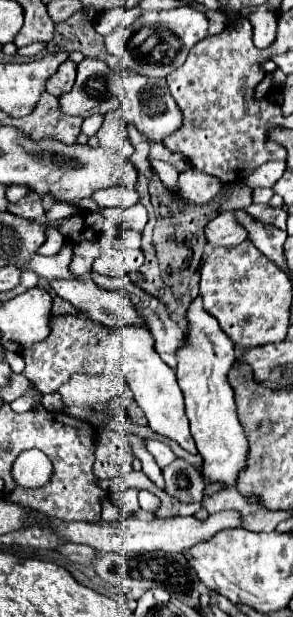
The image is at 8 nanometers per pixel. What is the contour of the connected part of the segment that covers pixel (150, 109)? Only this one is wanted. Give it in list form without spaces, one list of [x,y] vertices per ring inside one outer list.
[[[124,71],[122,85],[124,95],[120,97],[120,113],[124,121],[136,125],[136,129],[146,137],[146,141],[162,141],[182,125],[182,111],[170,95],[166,79],[150,79],[132,71]]]

